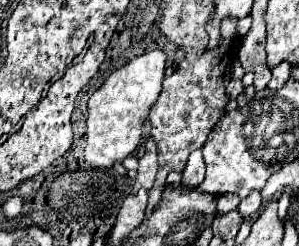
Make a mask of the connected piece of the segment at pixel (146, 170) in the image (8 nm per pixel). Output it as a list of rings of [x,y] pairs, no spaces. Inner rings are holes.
[[[149,139],[145,143],[145,155],[139,159],[139,171],[137,171],[131,193],[136,194],[141,188],[149,191],[153,187],[155,175],[157,175],[157,147],[153,139]]]

